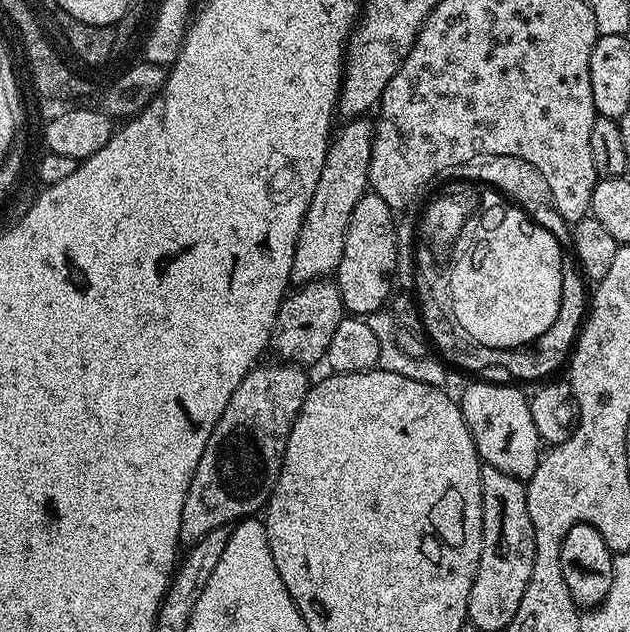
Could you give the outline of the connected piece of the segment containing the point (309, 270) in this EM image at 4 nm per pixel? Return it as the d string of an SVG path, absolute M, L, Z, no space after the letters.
M366 116L356 117L338 126L331 138L331 146L325 155L325 167L321 167L321 179L317 179L317 191L309 199L309 211L301 223L297 247L293 255L292 282L306 283L327 279L338 270L341 255L345 251L345 231L349 227L349 215L353 207L368 192L369 159L373 151L375 126Z

